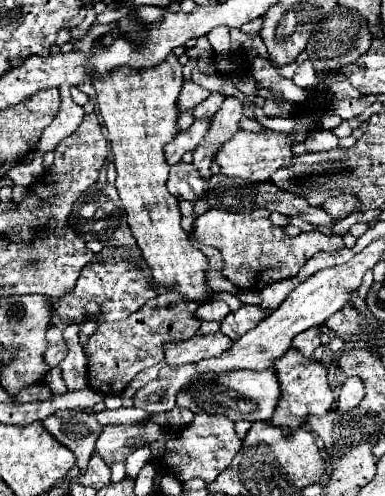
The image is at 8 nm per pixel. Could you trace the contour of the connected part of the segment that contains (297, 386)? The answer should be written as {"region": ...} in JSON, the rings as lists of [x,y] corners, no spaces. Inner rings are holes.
{"region":[[[291,347],[287,351],[287,363],[281,363],[281,359],[277,359],[273,363],[273,371],[281,385],[281,399],[271,417],[273,425],[283,429],[297,429],[303,425],[303,419],[307,419],[309,415],[327,415],[331,411],[335,399],[327,383],[327,367],[321,361],[307,359],[297,349]]]}

